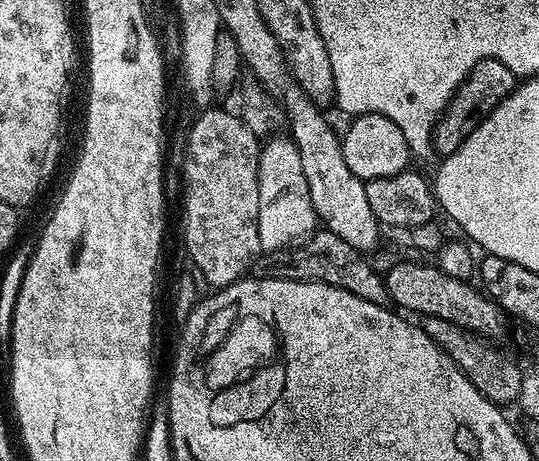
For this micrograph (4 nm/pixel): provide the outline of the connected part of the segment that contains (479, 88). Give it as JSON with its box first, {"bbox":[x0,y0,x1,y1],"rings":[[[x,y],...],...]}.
{"bbox":[433,60,519,158],"rings":[[[480,60],[469,71],[469,77],[457,87],[457,92],[451,98],[451,102],[445,107],[445,113],[438,118],[436,126],[433,127],[433,152],[438,157],[444,158],[459,150],[459,146],[479,126],[479,122],[503,98],[507,98],[517,87],[519,78],[503,62],[498,60]]]}

